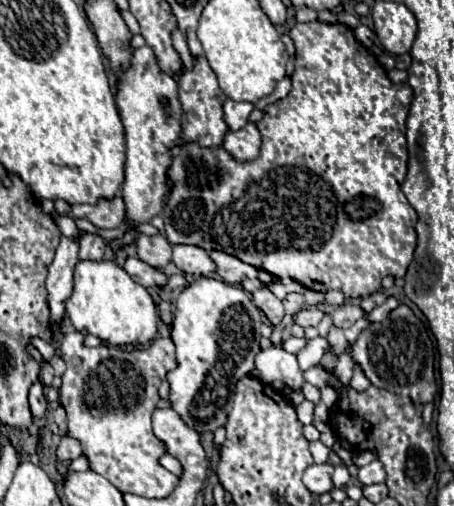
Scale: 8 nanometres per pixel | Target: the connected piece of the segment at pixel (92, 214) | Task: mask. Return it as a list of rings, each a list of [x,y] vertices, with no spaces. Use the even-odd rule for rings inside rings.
[[[118,194],[114,198],[100,198],[98,204],[76,204],[70,212],[72,218],[86,218],[96,228],[116,228],[126,218],[124,198]]]

